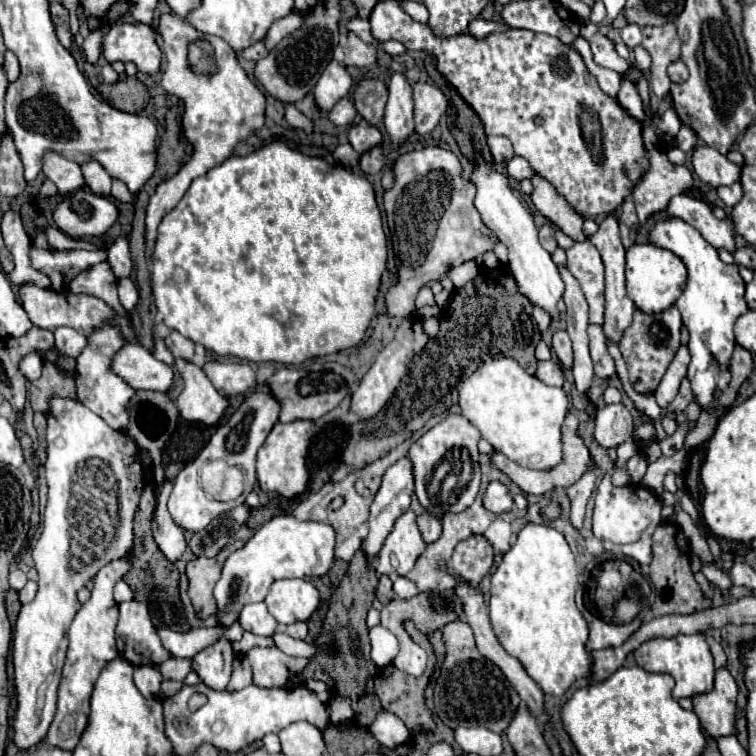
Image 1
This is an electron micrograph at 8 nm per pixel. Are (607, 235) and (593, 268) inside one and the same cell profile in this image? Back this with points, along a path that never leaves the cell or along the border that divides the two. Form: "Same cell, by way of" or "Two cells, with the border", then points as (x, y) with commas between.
Two cells, with the border (590, 239), (591, 243), (599, 250), (605, 266), (605, 312), (604, 324), (602, 325)

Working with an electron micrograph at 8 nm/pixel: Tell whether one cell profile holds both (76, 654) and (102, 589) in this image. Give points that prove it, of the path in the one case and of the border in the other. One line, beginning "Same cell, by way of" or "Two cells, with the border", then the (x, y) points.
Same cell, by way of (76, 640)

